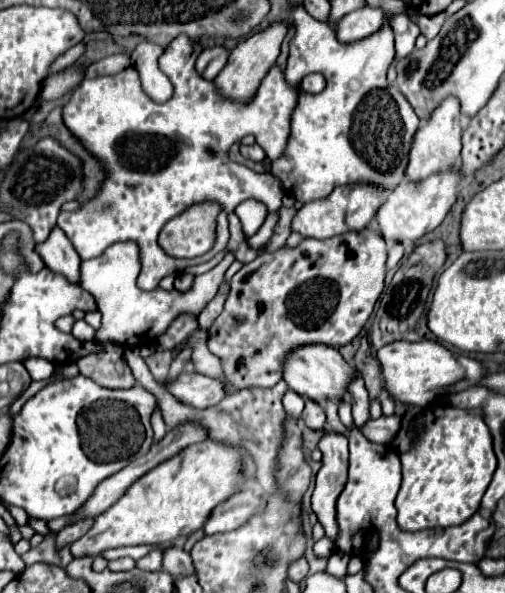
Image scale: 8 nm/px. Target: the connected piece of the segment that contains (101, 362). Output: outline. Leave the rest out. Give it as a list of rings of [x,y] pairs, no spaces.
[[[104,344],[104,352],[88,354],[80,358],[78,370],[82,376],[92,378],[96,384],[104,388],[132,388],[136,384],[130,366],[122,356],[122,348],[118,344]]]

